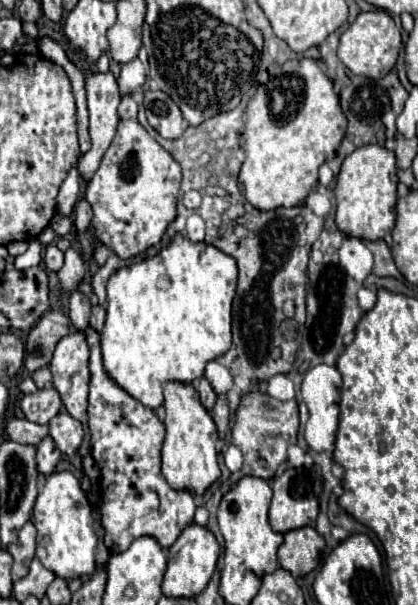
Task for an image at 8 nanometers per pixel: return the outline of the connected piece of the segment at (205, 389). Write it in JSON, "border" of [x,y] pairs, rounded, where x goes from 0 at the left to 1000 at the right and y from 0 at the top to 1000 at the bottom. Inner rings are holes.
{"border":[[[471,625],[471,628],[462,628],[462,638],[471,641],[471,648],[476,648],[476,655],[481,655],[481,668],[495,674],[495,681],[505,681],[505,674],[514,671],[514,661],[519,661],[519,651],[514,651],[514,645],[505,641],[505,635],[495,631],[495,625]]]}

